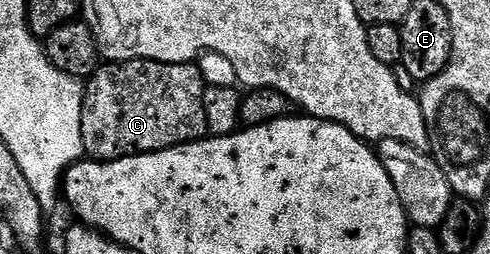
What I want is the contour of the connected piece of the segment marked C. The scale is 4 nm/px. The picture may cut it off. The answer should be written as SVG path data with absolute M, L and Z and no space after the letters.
M131 60L98 65L97 71L84 87L81 99L81 131L85 154L99 162L114 162L136 154L154 154L160 150L185 146L189 142L202 141L209 134L206 89L201 67L193 62Z

